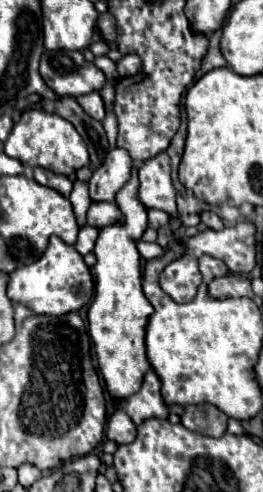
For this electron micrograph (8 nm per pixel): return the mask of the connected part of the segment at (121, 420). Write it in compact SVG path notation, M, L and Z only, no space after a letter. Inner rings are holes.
M117 408L115 414L109 418L107 424L107 438L117 442L117 444L129 444L131 440L135 440L135 424L133 420L125 414L123 408Z

